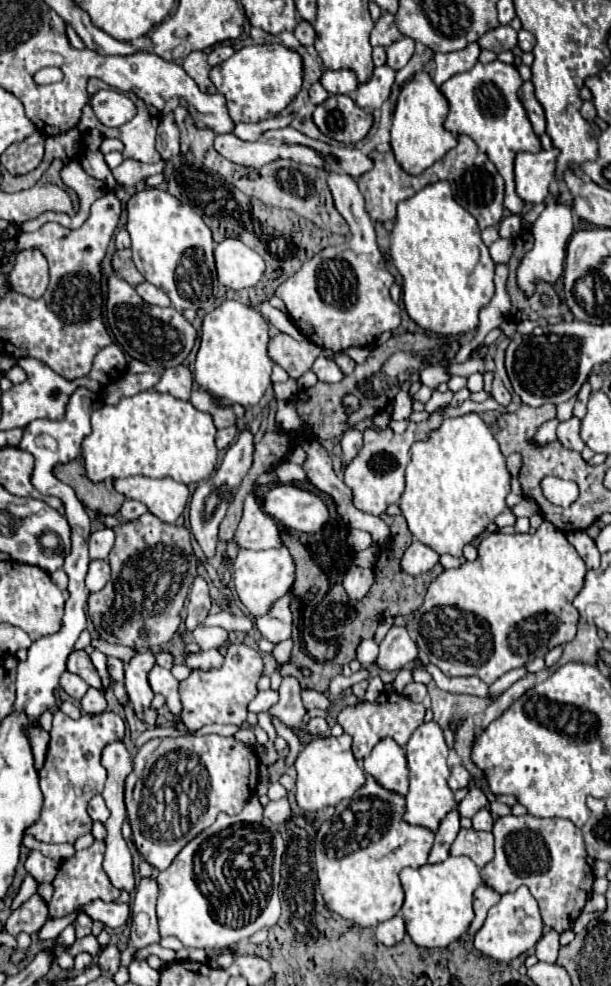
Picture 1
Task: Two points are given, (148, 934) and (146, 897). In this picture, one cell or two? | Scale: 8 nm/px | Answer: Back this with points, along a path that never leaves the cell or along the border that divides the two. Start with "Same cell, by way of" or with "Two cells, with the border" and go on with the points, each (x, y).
Same cell, by way of (152, 922)

